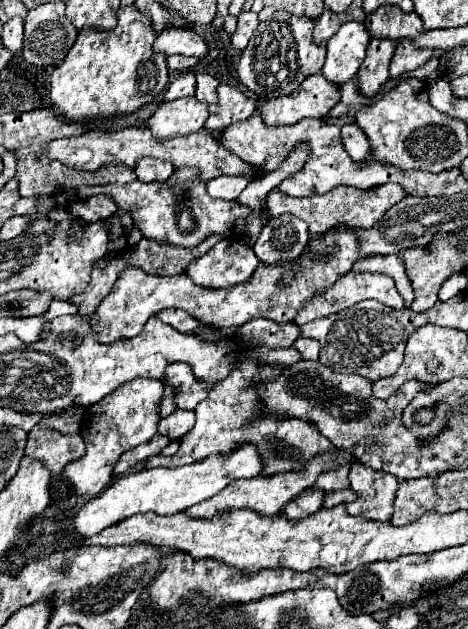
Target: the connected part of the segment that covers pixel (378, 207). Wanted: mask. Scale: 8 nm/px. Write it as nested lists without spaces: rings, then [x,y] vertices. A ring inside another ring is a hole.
[[[383,184],[383,186],[375,186],[371,190],[359,190],[359,188],[349,188],[349,186],[337,186],[333,190],[329,190],[327,194],[307,196],[307,198],[291,198],[287,194],[283,194],[281,190],[273,188],[273,192],[267,196],[267,208],[271,216],[281,216],[283,212],[291,212],[293,216],[305,220],[309,224],[311,234],[323,234],[325,230],[337,226],[337,224],[349,224],[353,228],[373,228],[383,216],[385,212],[395,206],[397,202],[401,202],[407,196],[407,192],[397,186],[397,184]]]

